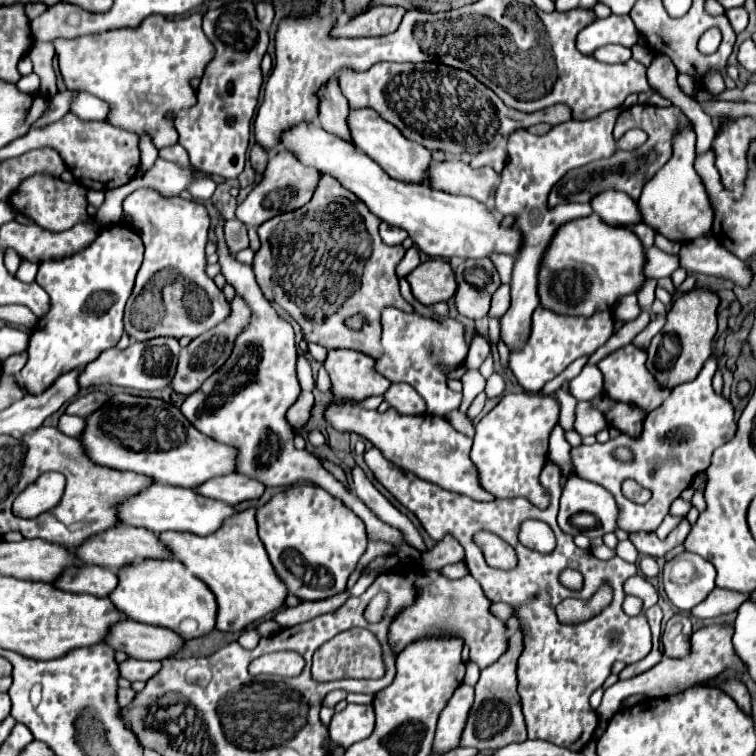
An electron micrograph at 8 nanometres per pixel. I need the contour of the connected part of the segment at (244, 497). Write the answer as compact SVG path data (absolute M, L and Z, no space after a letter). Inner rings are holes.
M236 472L236 474L212 478L212 480L204 482L196 492L200 492L202 496L208 496L208 498L224 500L228 504L240 504L240 502L248 502L248 500L258 500L264 494L264 490L266 490L266 486L262 482Z

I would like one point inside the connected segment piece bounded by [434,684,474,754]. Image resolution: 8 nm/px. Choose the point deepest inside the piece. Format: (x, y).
(451, 721)

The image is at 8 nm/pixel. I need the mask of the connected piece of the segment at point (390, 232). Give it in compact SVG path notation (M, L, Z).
M386 222L380 224L380 236L382 240L388 244L388 246L394 246L394 244L402 244L402 240L408 236L404 230L396 228L396 226L390 226Z

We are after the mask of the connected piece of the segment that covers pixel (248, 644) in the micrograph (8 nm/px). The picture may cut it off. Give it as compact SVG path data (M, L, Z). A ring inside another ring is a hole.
M248 628L248 630L244 630L242 634L240 634L240 638L238 638L238 642L240 642L240 646L242 648L254 648L256 644L258 644L258 640L260 640L260 636L258 636L258 632L254 630L254 628Z

